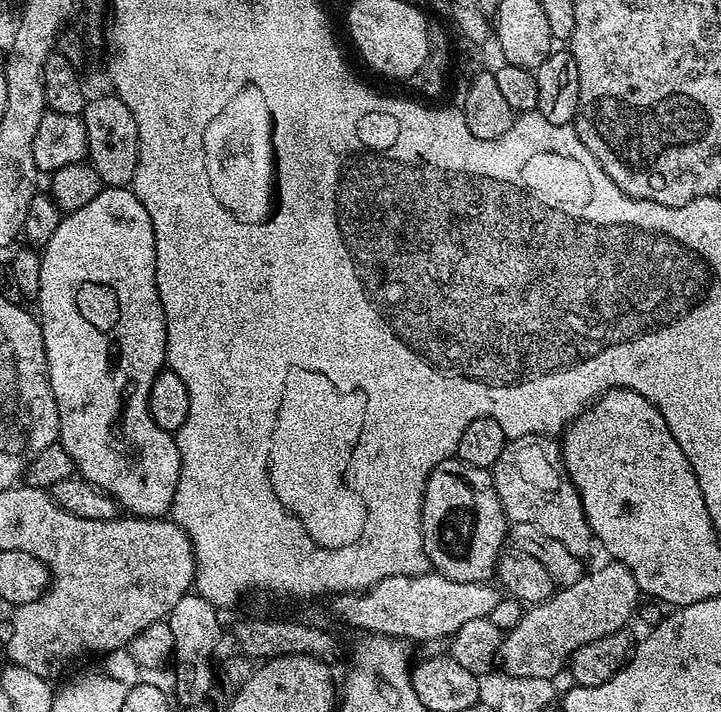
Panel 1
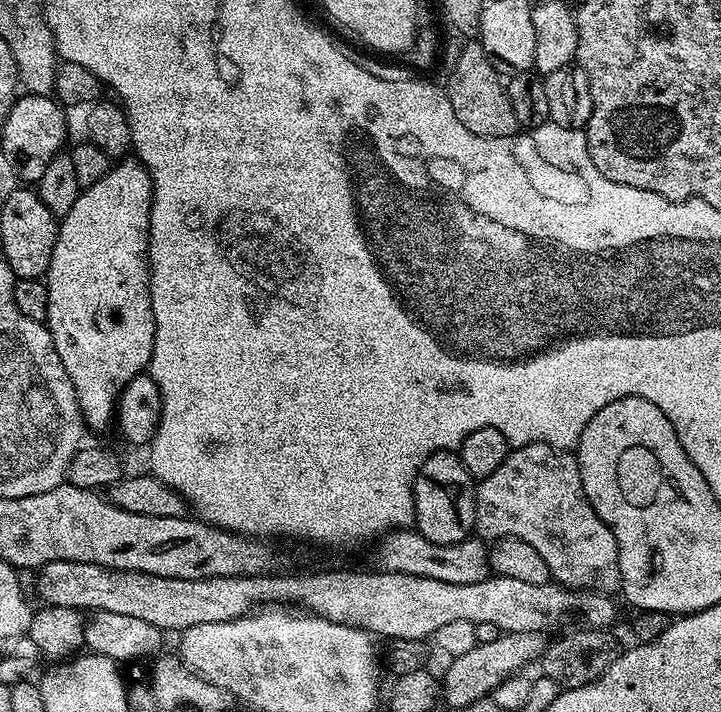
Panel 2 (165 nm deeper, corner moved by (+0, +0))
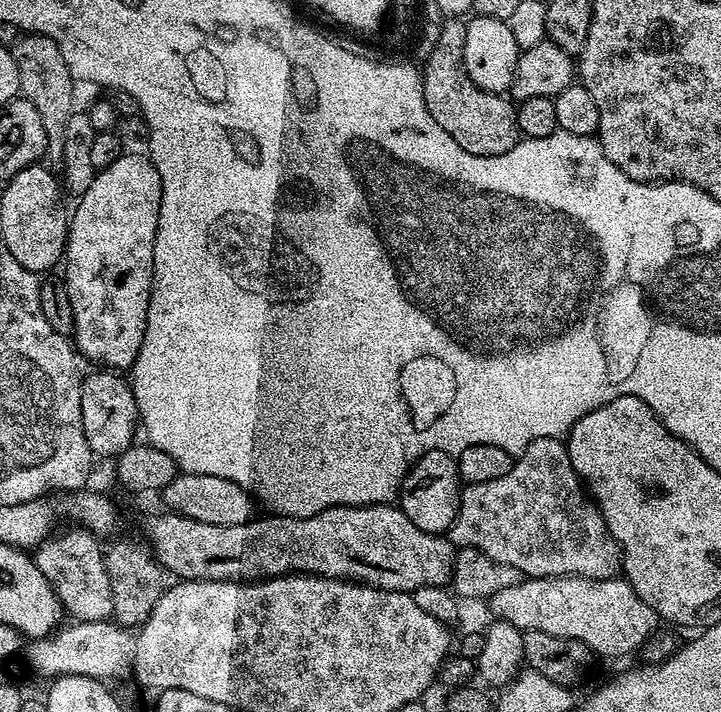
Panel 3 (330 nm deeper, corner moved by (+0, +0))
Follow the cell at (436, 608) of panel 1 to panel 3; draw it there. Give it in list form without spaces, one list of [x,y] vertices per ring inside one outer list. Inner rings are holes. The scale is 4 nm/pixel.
[[[538,576],[521,579],[519,584],[506,590],[498,590],[498,594],[490,597],[492,616],[498,620],[510,622],[514,627],[529,632],[542,630],[546,634],[554,634],[558,638],[570,638],[582,642],[591,648],[597,657],[628,656],[636,652],[648,640],[648,635],[658,625],[658,617],[630,585],[627,579],[591,580],[585,576]]]

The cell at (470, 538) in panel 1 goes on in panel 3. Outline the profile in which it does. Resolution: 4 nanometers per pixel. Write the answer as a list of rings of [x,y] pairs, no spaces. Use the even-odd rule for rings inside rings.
[[[430,450],[416,459],[416,463],[409,468],[404,481],[400,484],[398,506],[418,526],[418,530],[426,530],[437,534],[447,533],[454,518],[458,514],[462,481],[456,462],[451,451]]]

